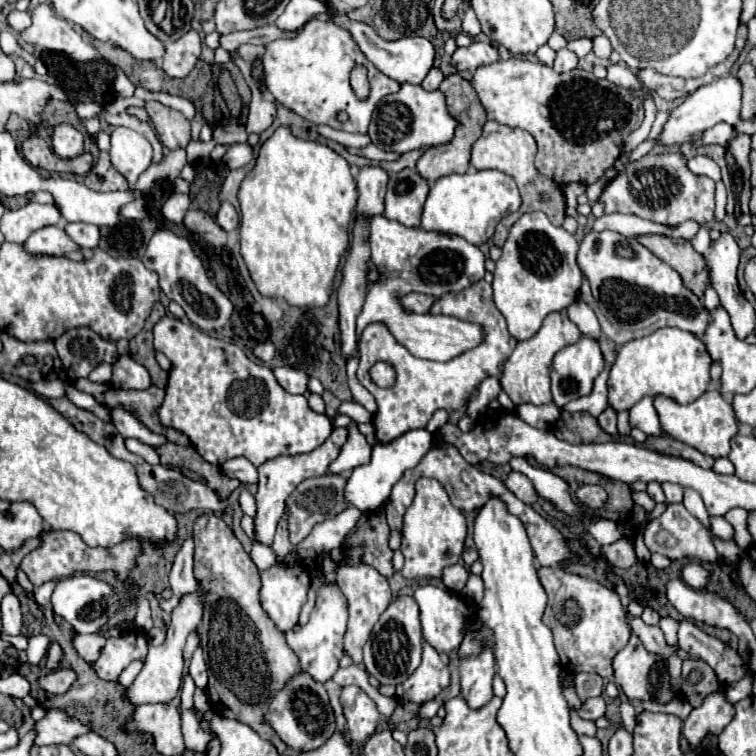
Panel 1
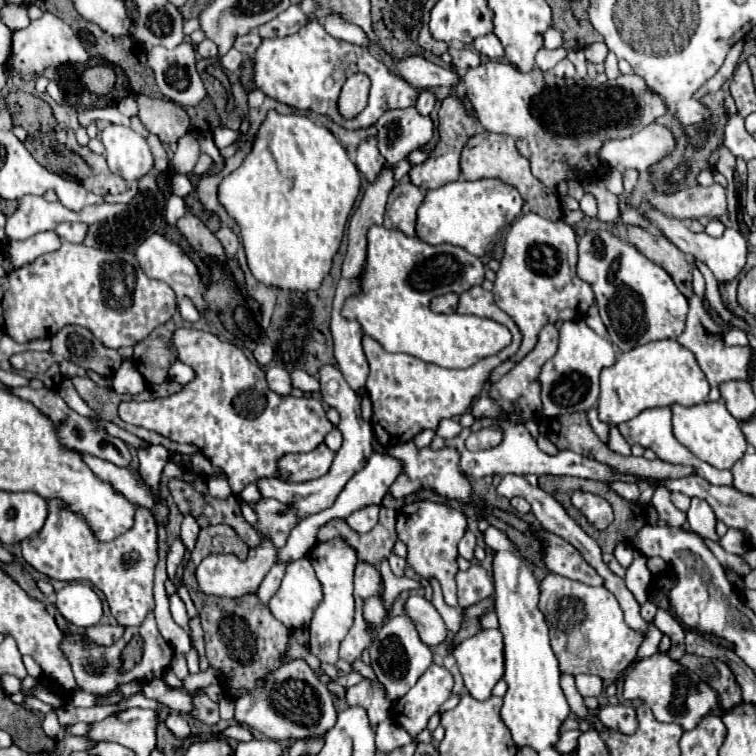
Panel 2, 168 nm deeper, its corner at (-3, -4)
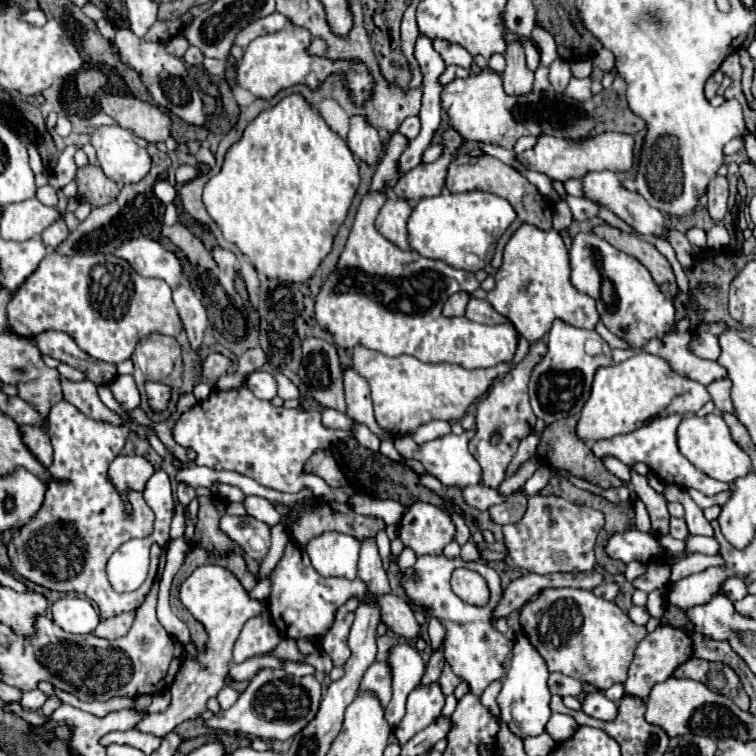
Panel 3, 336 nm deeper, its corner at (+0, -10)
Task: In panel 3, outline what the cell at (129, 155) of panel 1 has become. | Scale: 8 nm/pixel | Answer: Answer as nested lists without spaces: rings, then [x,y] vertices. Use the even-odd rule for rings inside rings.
[[[118,124],[94,130],[90,144],[96,148],[100,168],[118,186],[140,182],[150,172],[146,148],[140,148],[134,142],[134,134]]]

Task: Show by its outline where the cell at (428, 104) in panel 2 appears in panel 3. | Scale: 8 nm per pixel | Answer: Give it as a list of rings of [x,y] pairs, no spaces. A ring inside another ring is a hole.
[[[410,116],[410,118],[406,118],[398,130],[400,130],[408,140],[416,138],[418,132],[420,132],[420,118],[418,118],[418,116]]]

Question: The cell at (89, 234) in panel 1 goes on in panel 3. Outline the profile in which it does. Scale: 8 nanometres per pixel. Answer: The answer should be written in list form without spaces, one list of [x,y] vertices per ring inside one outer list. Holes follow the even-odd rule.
[[[54,222],[48,230],[42,232],[42,242],[44,242],[46,246],[58,248],[68,236],[70,236],[70,230],[68,230],[66,222]]]

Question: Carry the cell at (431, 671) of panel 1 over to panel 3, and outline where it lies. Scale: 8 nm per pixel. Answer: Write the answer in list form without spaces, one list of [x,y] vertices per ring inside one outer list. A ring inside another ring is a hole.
[[[438,682],[428,686],[418,686],[408,694],[406,716],[394,728],[394,736],[400,744],[406,744],[414,734],[430,726],[444,708],[444,694]]]

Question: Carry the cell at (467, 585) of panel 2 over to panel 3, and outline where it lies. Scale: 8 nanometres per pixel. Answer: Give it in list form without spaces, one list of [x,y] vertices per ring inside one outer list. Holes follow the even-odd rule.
[[[424,556],[418,558],[414,564],[416,572],[418,572],[418,580],[410,580],[402,576],[402,584],[406,588],[408,598],[422,606],[430,616],[436,616],[444,628],[446,628],[446,638],[444,638],[444,656],[446,662],[450,664],[452,672],[462,678],[464,682],[468,682],[470,692],[474,696],[482,696],[482,692],[486,690],[486,686],[494,680],[500,680],[504,676],[504,664],[510,656],[512,644],[508,640],[506,634],[500,634],[494,630],[490,618],[492,618],[492,610],[496,608],[496,602],[500,600],[502,594],[502,586],[500,586],[500,578],[498,574],[488,568],[484,562],[462,562],[460,558],[448,560],[446,556]],[[456,568],[468,568],[478,572],[490,590],[490,600],[486,606],[472,606],[464,600],[460,600],[452,588],[450,588],[450,576]]]

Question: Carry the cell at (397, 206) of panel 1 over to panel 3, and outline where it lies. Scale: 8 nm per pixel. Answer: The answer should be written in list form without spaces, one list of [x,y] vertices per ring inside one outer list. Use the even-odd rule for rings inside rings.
[[[390,194],[384,206],[380,208],[380,216],[376,218],[376,228],[380,230],[380,234],[402,250],[410,248],[408,230],[406,230],[406,222],[410,214],[412,214],[412,206],[408,204],[408,200]]]

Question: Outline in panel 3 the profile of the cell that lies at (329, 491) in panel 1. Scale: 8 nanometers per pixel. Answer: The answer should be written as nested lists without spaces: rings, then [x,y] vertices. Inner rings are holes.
[[[224,514],[220,520],[220,528],[234,540],[238,542],[244,552],[250,558],[260,558],[260,562],[264,560],[264,556],[268,554],[268,546],[270,546],[270,526],[266,522],[256,520],[254,516],[230,516]]]

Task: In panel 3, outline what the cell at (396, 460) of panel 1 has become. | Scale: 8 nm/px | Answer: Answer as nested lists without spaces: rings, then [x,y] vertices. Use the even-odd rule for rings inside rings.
[[[264,576],[262,580],[258,580],[258,584],[250,592],[250,596],[256,600],[264,600],[264,598],[268,598],[268,594],[270,594],[270,576]]]

